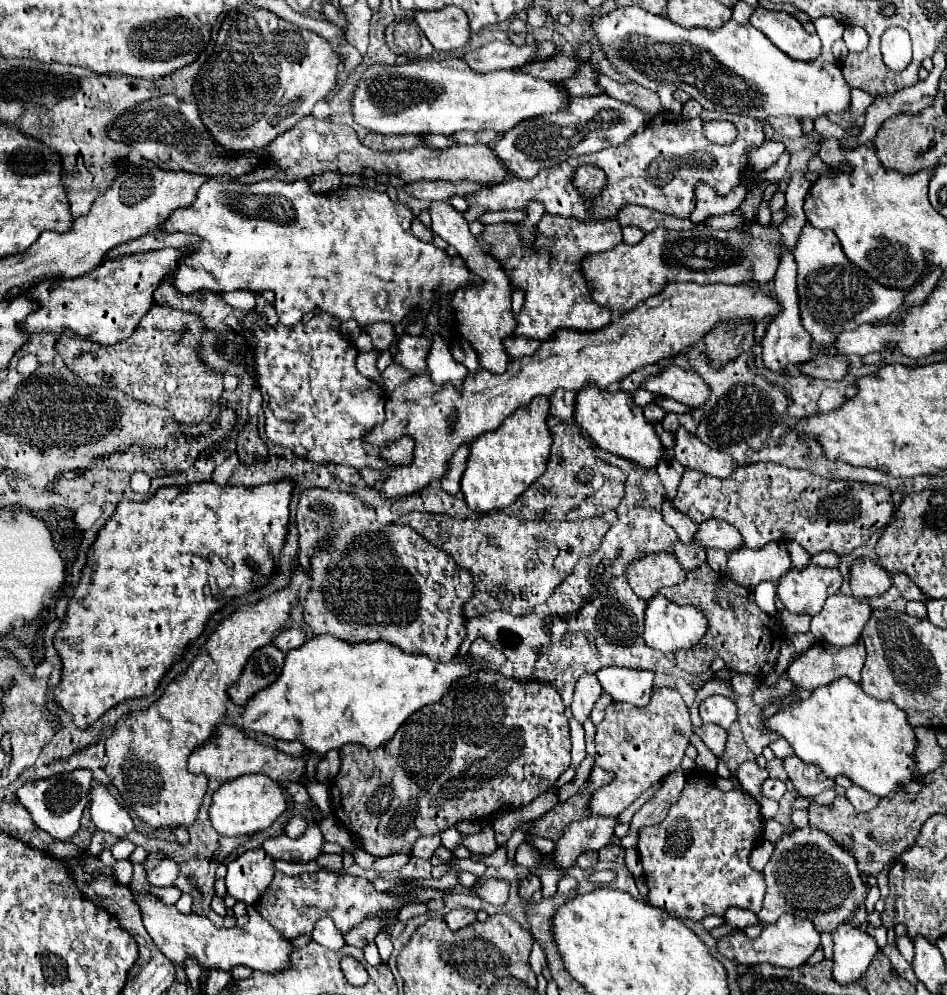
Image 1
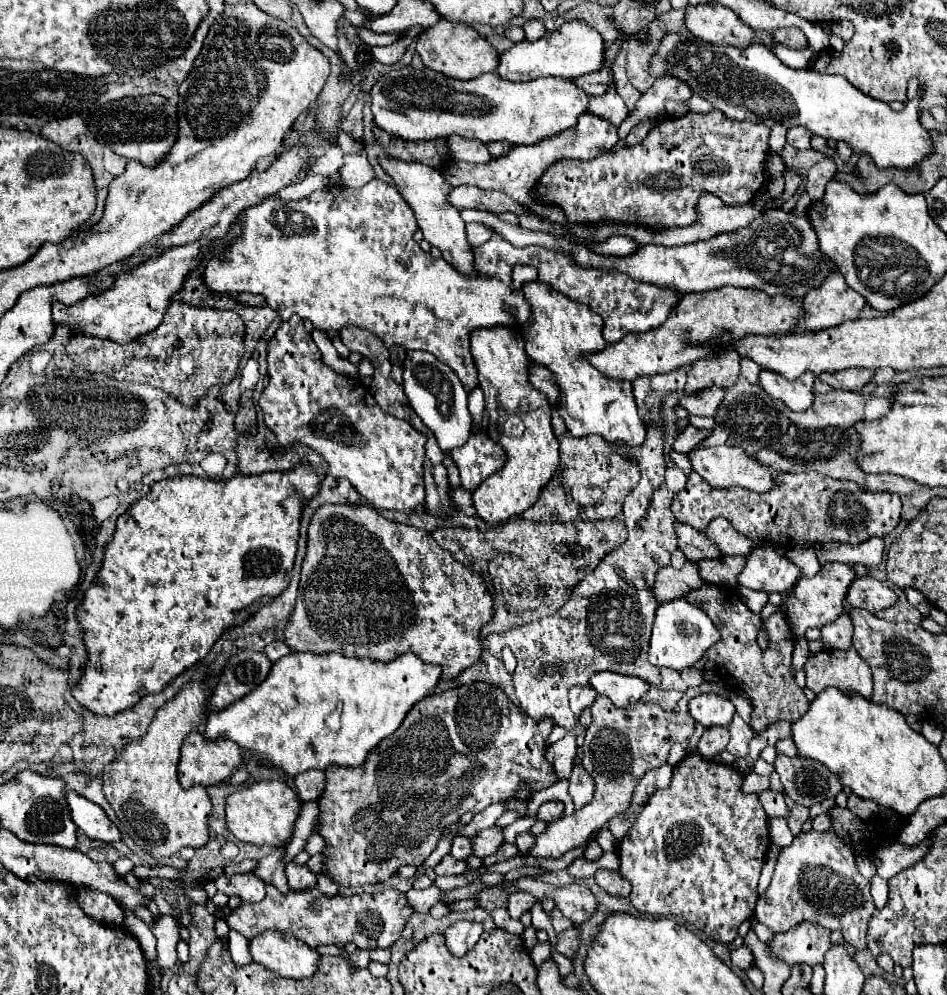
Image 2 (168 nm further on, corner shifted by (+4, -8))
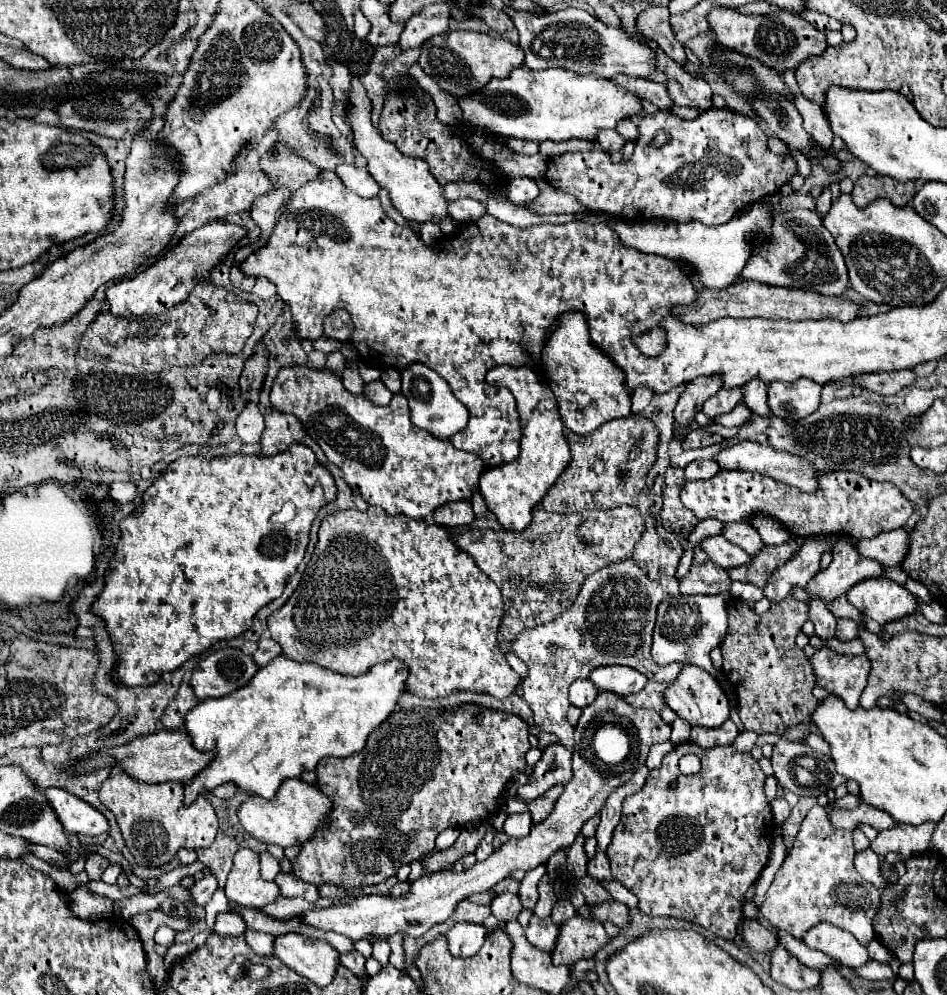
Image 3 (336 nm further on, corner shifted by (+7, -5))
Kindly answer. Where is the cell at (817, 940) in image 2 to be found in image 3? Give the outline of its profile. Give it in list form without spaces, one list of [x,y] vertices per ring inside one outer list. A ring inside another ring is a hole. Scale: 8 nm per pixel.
[[[825,922],[813,926],[813,930],[809,930],[805,934],[803,942],[809,948],[829,954],[831,958],[835,958],[843,966],[857,968],[869,960],[867,948],[853,934],[849,934],[847,930],[841,930],[837,926],[825,924]]]

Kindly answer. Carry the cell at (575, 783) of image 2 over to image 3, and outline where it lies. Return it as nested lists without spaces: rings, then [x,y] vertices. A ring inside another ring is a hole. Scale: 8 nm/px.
[[[551,744],[543,750],[541,760],[535,764],[531,778],[525,786],[518,790],[517,800],[525,802],[529,798],[537,798],[555,786],[557,782],[565,784],[571,778],[571,750],[563,744]]]

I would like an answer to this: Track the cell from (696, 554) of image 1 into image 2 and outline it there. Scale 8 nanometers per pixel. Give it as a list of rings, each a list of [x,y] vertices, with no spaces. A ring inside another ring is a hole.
[[[720,555],[718,559],[702,559],[698,565],[698,575],[706,583],[724,583],[732,585],[736,581],[736,573],[744,567],[744,557],[726,557]]]

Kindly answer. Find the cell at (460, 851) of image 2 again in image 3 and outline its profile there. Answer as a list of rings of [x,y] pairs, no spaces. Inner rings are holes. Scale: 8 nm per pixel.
[[[447,828],[447,832],[441,832],[437,836],[437,850],[447,850],[449,846],[455,844],[455,840],[459,838],[459,828]]]

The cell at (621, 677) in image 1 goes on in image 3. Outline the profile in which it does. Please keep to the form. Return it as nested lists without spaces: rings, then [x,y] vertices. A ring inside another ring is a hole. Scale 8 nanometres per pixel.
[[[601,666],[595,668],[589,680],[605,692],[613,692],[617,696],[629,696],[643,690],[647,678],[629,666]]]

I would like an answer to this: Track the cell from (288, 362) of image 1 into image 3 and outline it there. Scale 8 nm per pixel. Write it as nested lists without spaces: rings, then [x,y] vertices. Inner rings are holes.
[[[295,366],[283,368],[277,374],[271,388],[271,404],[285,414],[297,416],[307,428],[309,436],[323,448],[329,462],[343,470],[347,484],[357,490],[367,504],[381,506],[387,514],[405,514],[421,520],[447,502],[471,500],[471,494],[479,490],[479,478],[485,470],[485,462],[479,458],[479,454],[459,452],[457,448],[449,446],[447,440],[437,440],[429,432],[415,426],[409,418],[409,406],[403,394],[395,394],[387,406],[377,406],[363,394],[347,392],[341,378],[329,370]]]

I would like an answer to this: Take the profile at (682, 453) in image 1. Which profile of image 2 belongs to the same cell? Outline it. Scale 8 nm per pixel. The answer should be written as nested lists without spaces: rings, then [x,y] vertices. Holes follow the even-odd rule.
[[[698,447],[694,451],[688,453],[688,459],[692,463],[692,471],[698,473],[702,479],[706,479],[712,487],[716,489],[728,489],[728,487],[744,487],[750,491],[758,491],[764,493],[768,489],[772,489],[774,481],[772,481],[772,469],[760,465],[758,461],[754,461],[754,457],[748,457],[742,449],[736,447]]]

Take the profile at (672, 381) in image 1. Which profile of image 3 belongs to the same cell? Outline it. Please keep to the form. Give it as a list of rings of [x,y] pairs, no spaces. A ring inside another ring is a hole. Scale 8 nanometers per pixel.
[[[719,390],[713,398],[709,398],[709,402],[705,402],[703,412],[715,418],[731,412],[741,400],[743,400],[743,390]]]

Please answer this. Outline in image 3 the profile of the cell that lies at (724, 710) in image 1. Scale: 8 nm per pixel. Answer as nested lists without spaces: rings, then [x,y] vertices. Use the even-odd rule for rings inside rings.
[[[685,664],[681,668],[681,674],[665,688],[663,692],[665,704],[685,722],[691,726],[703,726],[703,728],[717,728],[725,718],[729,718],[729,700],[723,692],[723,688],[717,684],[717,680],[703,668]]]

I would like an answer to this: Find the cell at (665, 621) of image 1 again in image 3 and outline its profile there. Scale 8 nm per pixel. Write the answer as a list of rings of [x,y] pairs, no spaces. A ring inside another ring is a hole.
[[[677,594],[661,602],[657,610],[657,624],[653,632],[653,660],[661,666],[671,662],[693,662],[695,666],[701,666],[705,670],[711,670],[715,674],[715,668],[711,664],[709,652],[717,648],[725,634],[727,634],[727,602],[731,600],[731,594],[717,594],[717,596],[685,596]]]

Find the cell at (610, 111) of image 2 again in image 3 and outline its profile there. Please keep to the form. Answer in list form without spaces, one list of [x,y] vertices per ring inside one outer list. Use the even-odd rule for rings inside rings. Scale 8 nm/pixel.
[[[631,120],[621,122],[621,126],[617,126],[617,132],[619,132],[625,140],[631,140],[631,142],[637,142],[637,138],[639,138],[639,130],[637,130],[637,126],[635,126]]]

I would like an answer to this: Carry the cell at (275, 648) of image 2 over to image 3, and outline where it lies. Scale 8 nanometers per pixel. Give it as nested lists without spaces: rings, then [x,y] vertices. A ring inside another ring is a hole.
[[[271,638],[259,640],[259,648],[253,652],[253,660],[259,668],[277,656],[281,656],[281,646],[277,646],[277,642],[273,642]]]

